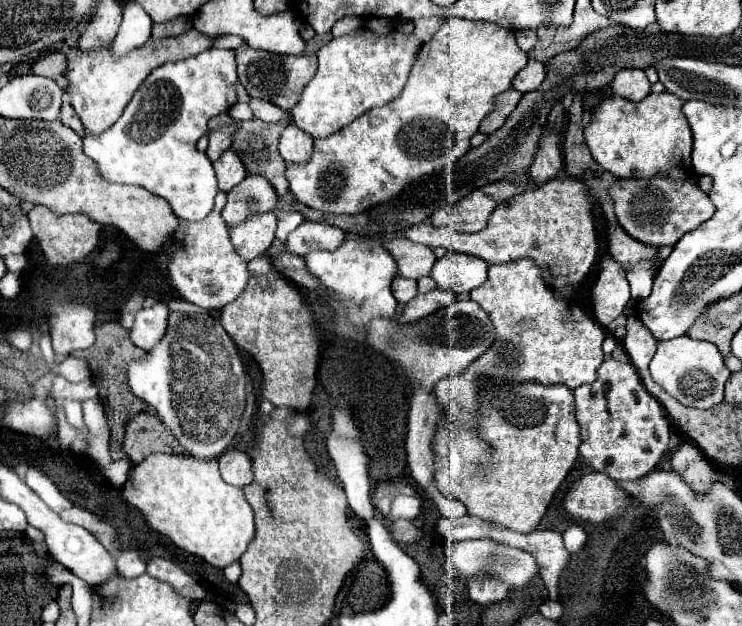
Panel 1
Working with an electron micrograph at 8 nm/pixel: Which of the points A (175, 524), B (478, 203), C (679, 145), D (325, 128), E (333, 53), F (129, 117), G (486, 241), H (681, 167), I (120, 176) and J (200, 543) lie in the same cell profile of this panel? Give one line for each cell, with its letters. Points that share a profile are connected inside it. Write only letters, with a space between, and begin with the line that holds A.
A J
B
C H
D E
F I
G

